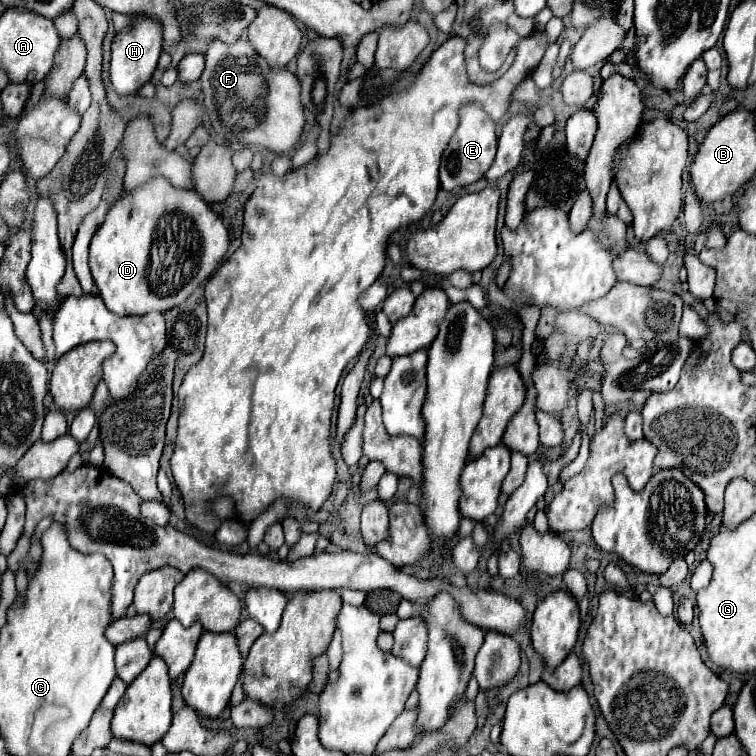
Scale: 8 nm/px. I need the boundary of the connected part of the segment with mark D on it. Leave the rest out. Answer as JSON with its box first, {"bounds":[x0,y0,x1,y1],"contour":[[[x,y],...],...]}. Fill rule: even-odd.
{"bounds":[90,177,230,315],"contour":[[[156,177],[156,185],[152,179],[150,183],[128,191],[110,207],[106,221],[94,233],[90,243],[90,271],[104,305],[116,315],[148,315],[154,311],[166,313],[180,307],[194,293],[194,289],[212,275],[212,271],[224,261],[228,245],[230,233],[226,225],[202,199],[202,195],[198,195],[194,189],[170,187],[170,181]],[[152,241],[156,241],[156,275],[150,271]]]}

